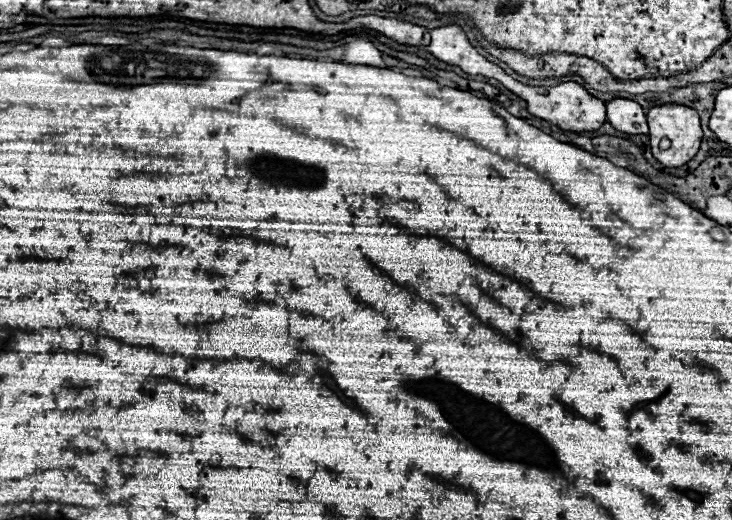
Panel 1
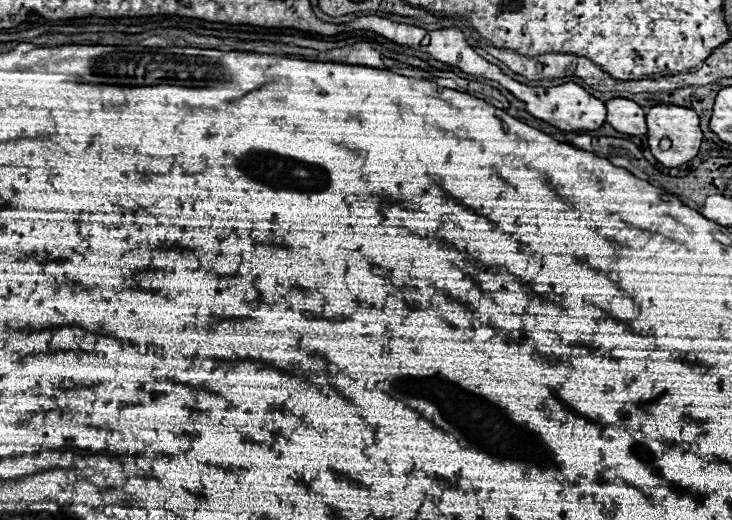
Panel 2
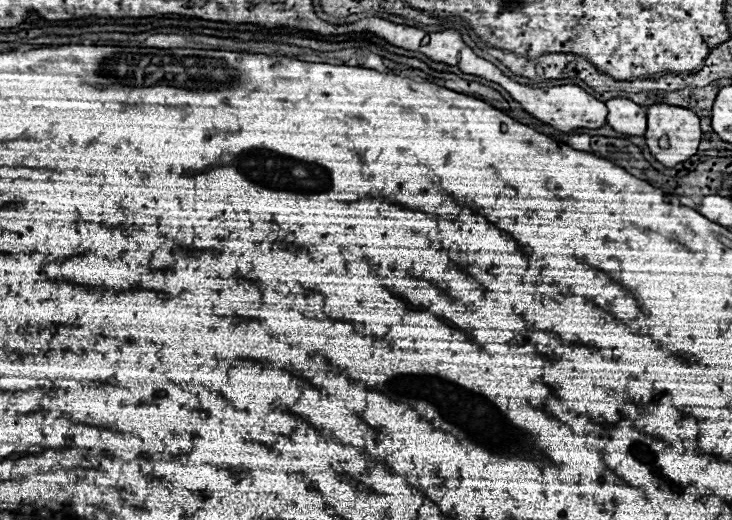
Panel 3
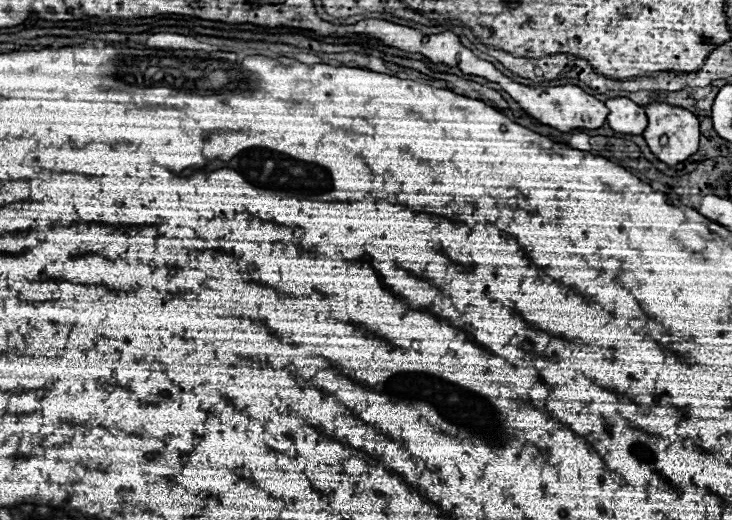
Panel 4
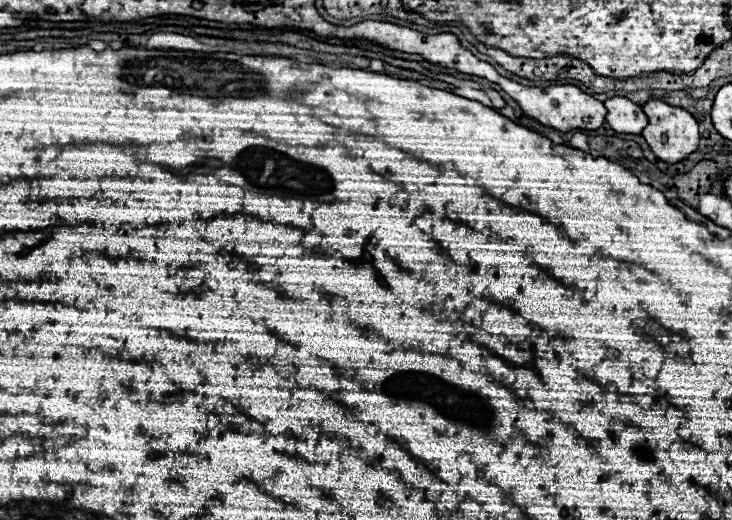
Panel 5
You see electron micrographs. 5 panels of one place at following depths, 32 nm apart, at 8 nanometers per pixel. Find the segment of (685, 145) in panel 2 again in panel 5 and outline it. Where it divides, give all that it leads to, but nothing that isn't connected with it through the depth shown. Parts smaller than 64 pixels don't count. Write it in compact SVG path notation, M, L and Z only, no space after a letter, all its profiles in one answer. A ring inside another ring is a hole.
M650 100L642 108L644 108L646 116L648 116L648 126L644 128L642 136L646 138L650 150L660 160L664 160L668 164L676 164L680 160L686 160L686 156L690 156L698 148L698 138L700 138L698 120L688 110L678 108L678 106L670 106L670 104L660 102L660 100ZM664 136L666 136L666 144L662 144Z

